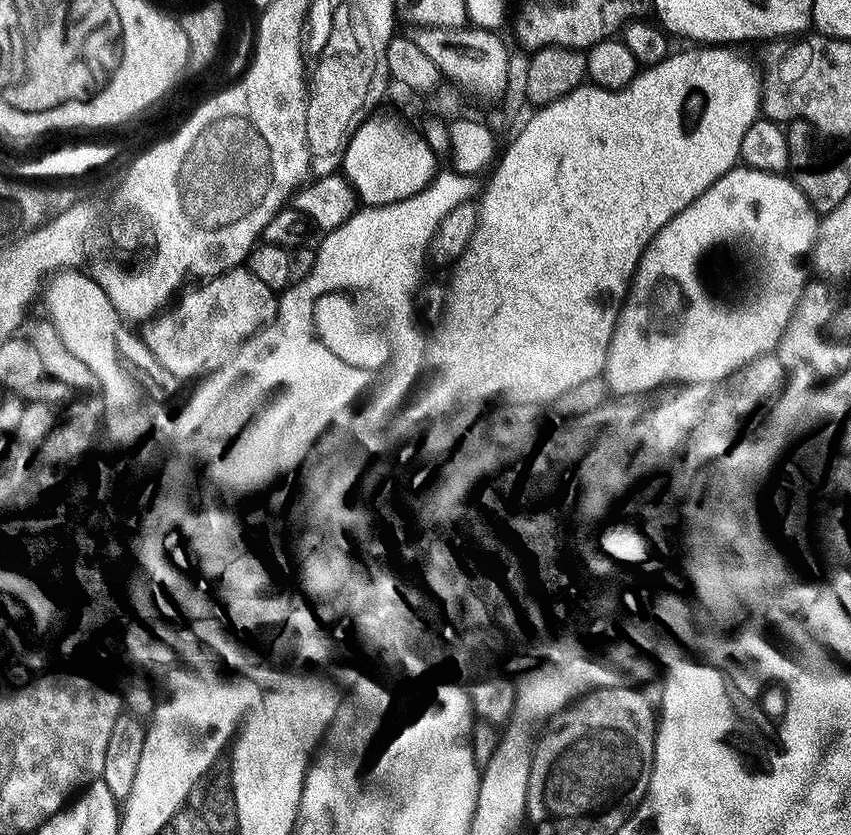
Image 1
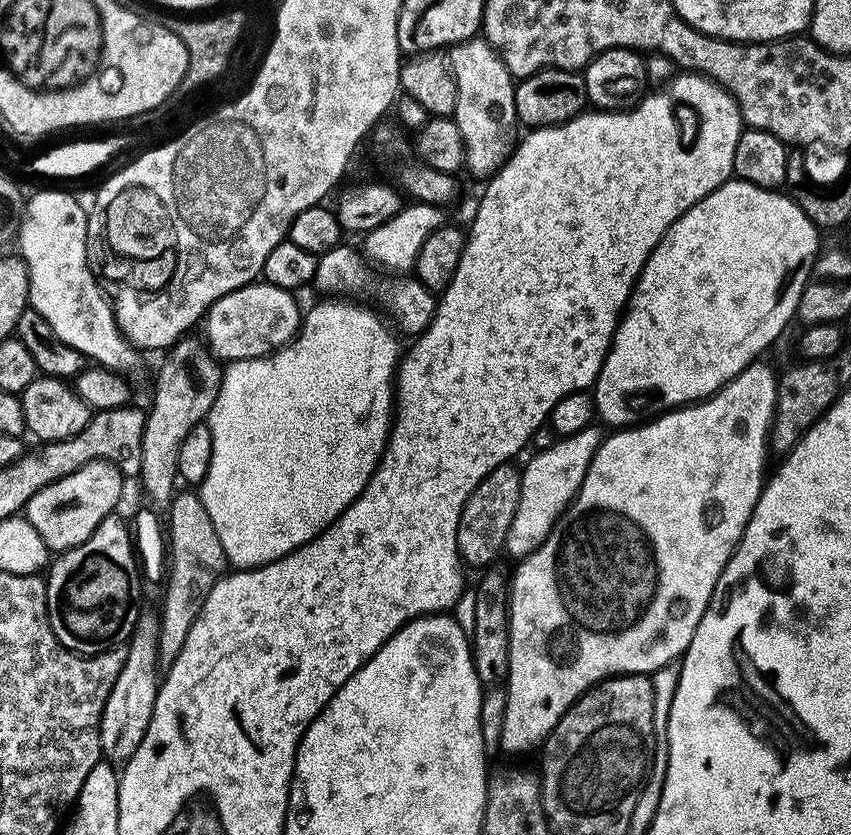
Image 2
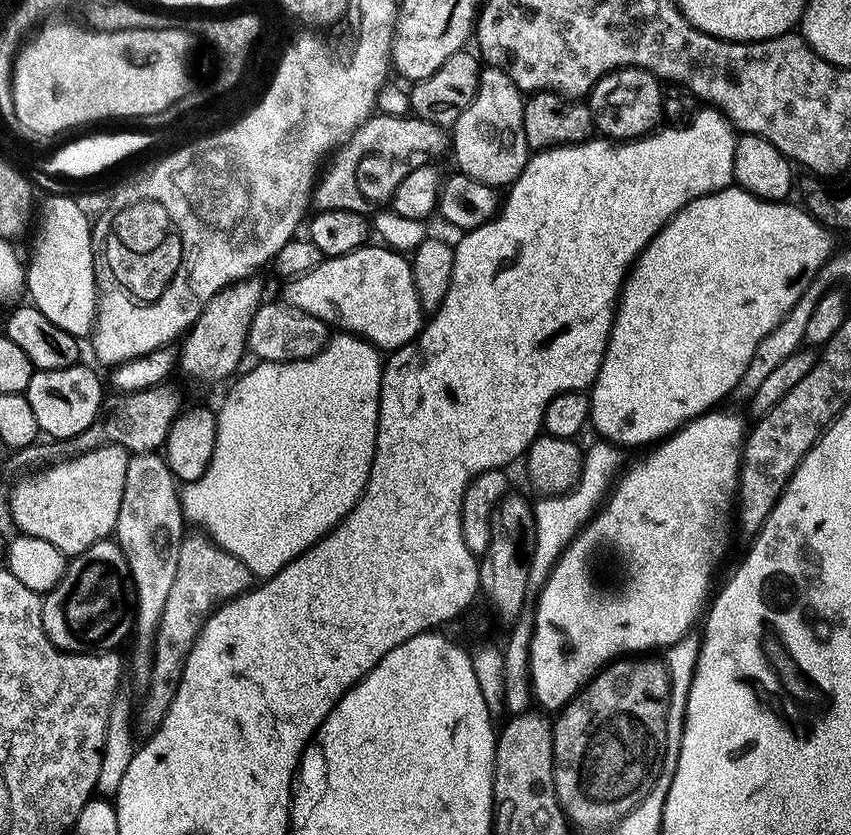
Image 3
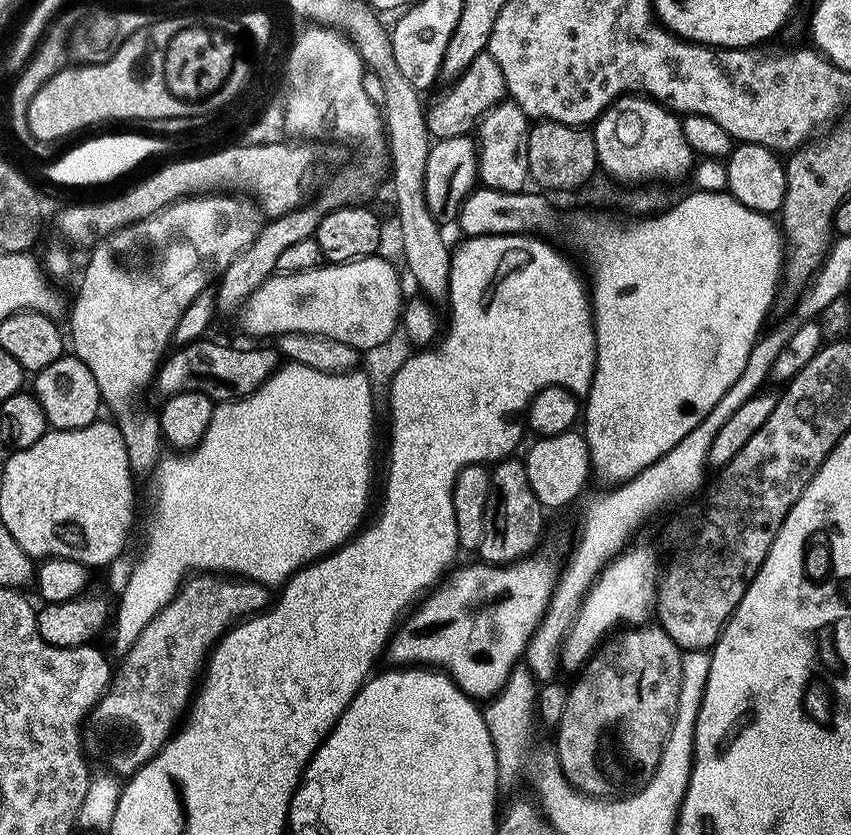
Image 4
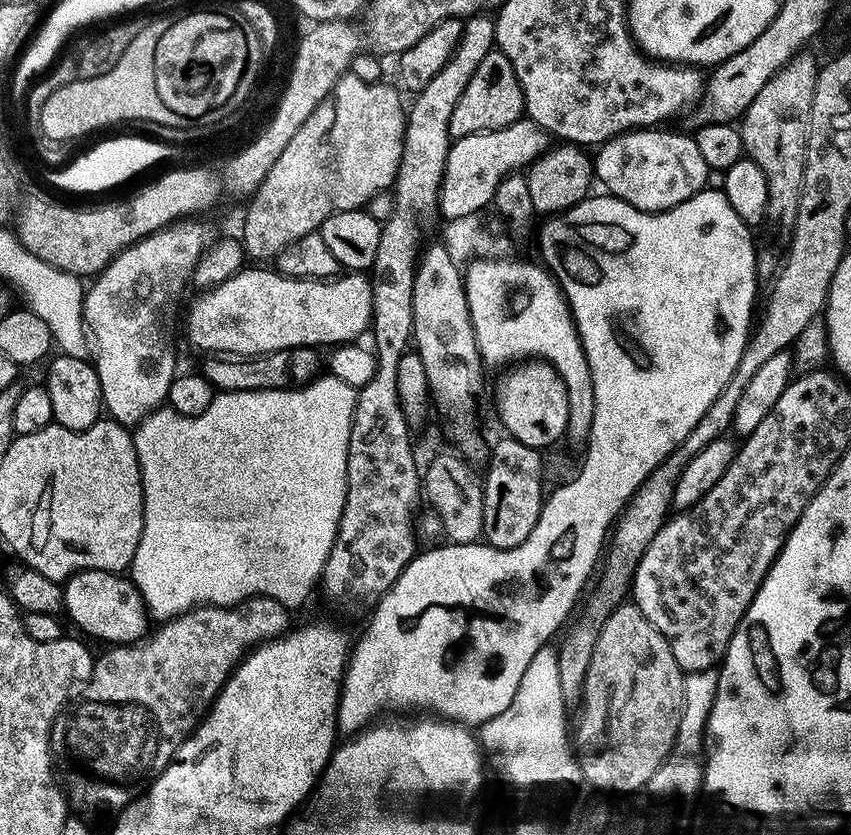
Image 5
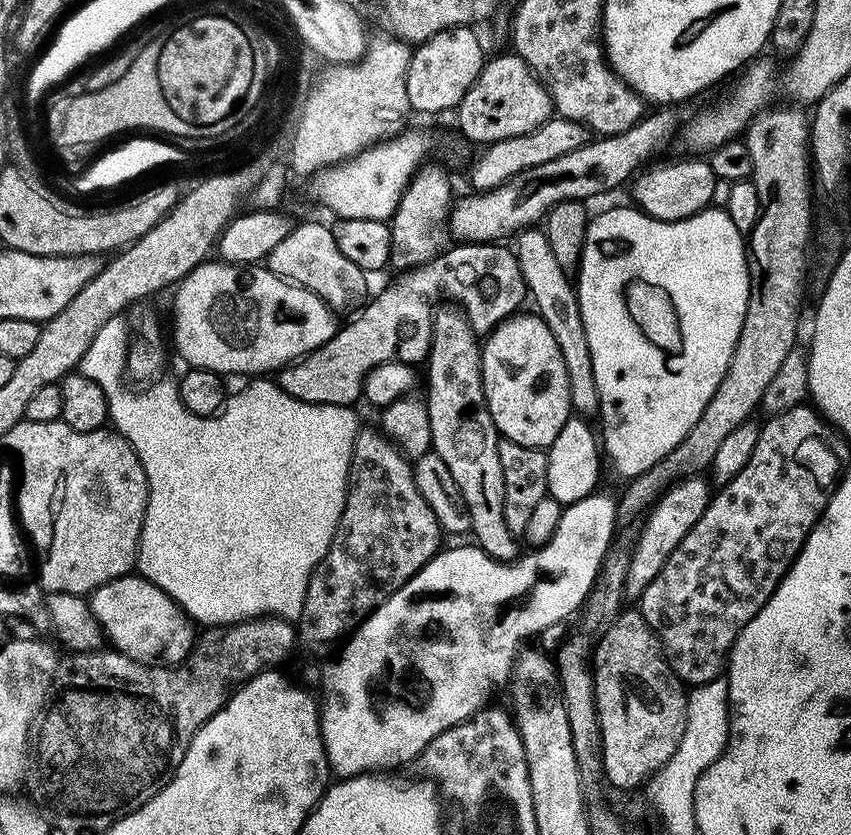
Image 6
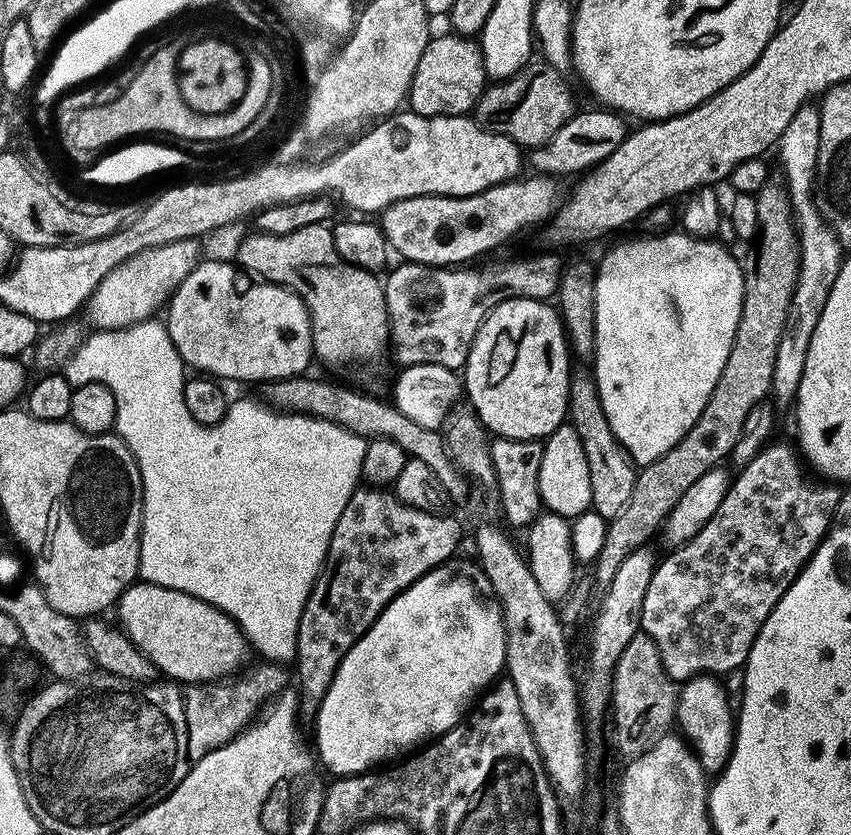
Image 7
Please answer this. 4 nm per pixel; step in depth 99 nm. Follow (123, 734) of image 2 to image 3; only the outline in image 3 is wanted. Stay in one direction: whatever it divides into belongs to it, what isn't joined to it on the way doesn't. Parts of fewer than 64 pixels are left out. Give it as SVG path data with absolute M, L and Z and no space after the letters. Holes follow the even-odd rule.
M159 451L129 455L126 486L122 490L122 506L118 506L114 539L122 554L126 554L132 582L136 585L132 672L140 682L147 681L152 673L152 651L158 622L162 618L162 606L166 606L166 594L170 594L170 582L176 569L176 554L172 550L179 548L186 535L184 524L186 517L180 506L178 481L169 470L165 457ZM160 544L169 548L169 552L163 552Z

